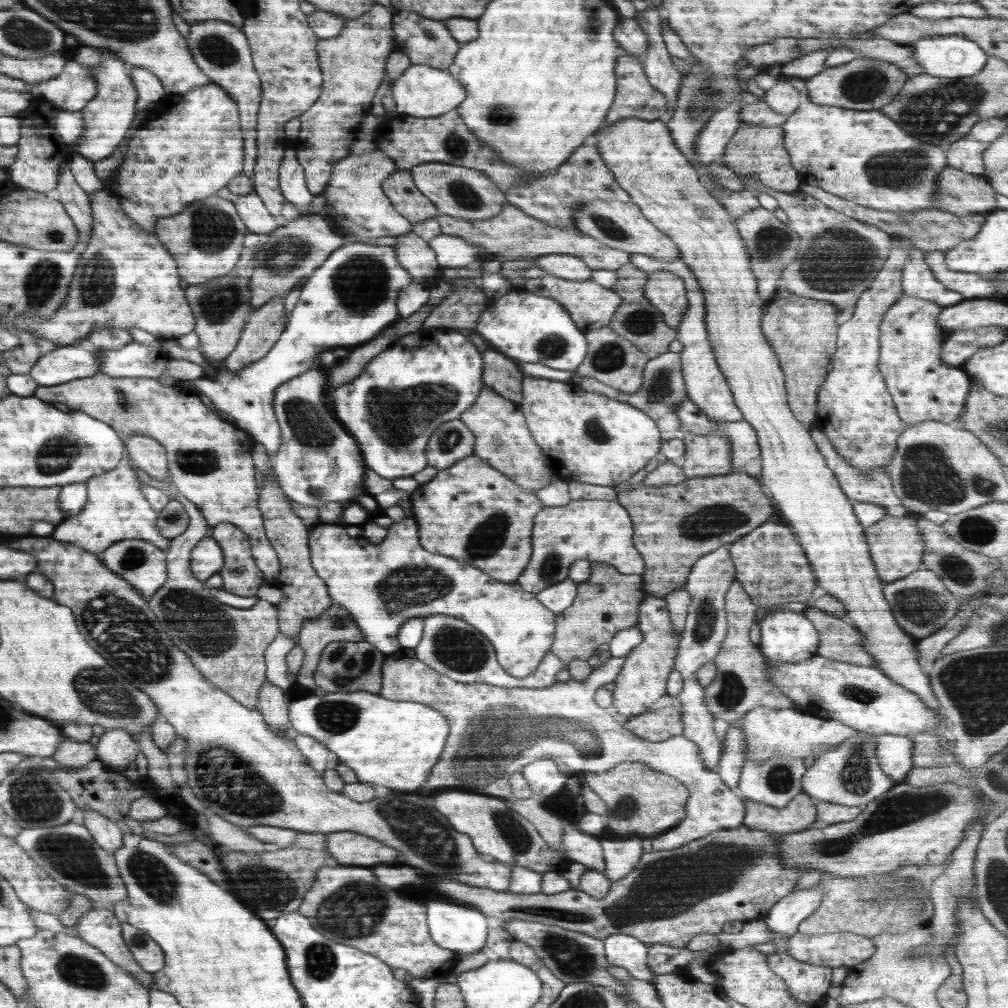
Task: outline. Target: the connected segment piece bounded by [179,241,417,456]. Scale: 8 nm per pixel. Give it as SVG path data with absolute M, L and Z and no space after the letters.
M348 242L332 252L306 281L285 330L264 358L235 372L218 368L215 377L204 376L179 385L188 392L200 391L210 398L218 409L235 419L239 428L249 432L258 447L265 448L268 456L272 456L282 442L273 405L276 389L319 365L318 358L323 352L335 347L360 346L391 328L399 319L397 298L412 282L417 281L396 261L393 247Z

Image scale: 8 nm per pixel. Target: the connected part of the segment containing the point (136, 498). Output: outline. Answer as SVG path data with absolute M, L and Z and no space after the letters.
M127 454L115 469L90 479L84 508L78 514L68 515L62 520L50 535L53 539L79 546L95 555L103 553L115 542L130 539L148 541L165 552L168 550L171 540L160 534L156 523L159 513L144 498L143 483L138 481Z

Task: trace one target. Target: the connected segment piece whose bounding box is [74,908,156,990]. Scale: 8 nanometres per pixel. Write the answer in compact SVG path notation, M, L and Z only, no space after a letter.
M92 908L80 917L74 929L77 930L76 936L99 947L112 962L124 967L124 970L131 971L145 987L150 990L156 989L154 973L143 970L124 942L122 923L115 917L115 913L104 908Z

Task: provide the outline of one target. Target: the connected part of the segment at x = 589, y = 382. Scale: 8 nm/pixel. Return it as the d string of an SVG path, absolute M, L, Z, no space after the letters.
M668 351L656 358L649 359L643 370L644 382L642 382L640 390L638 390L635 395L627 395L624 392L620 392L620 390L616 390L616 388L606 386L606 384L594 380L594 378L584 378L576 371L573 371L571 377L572 382L575 385L579 385L584 391L596 392L596 394L602 394L602 396L619 400L620 402L627 402L643 410L654 422L656 422L656 426L660 429L663 441L683 435L681 422L675 410L677 406L688 397L688 394L686 394L681 360L678 355Z

